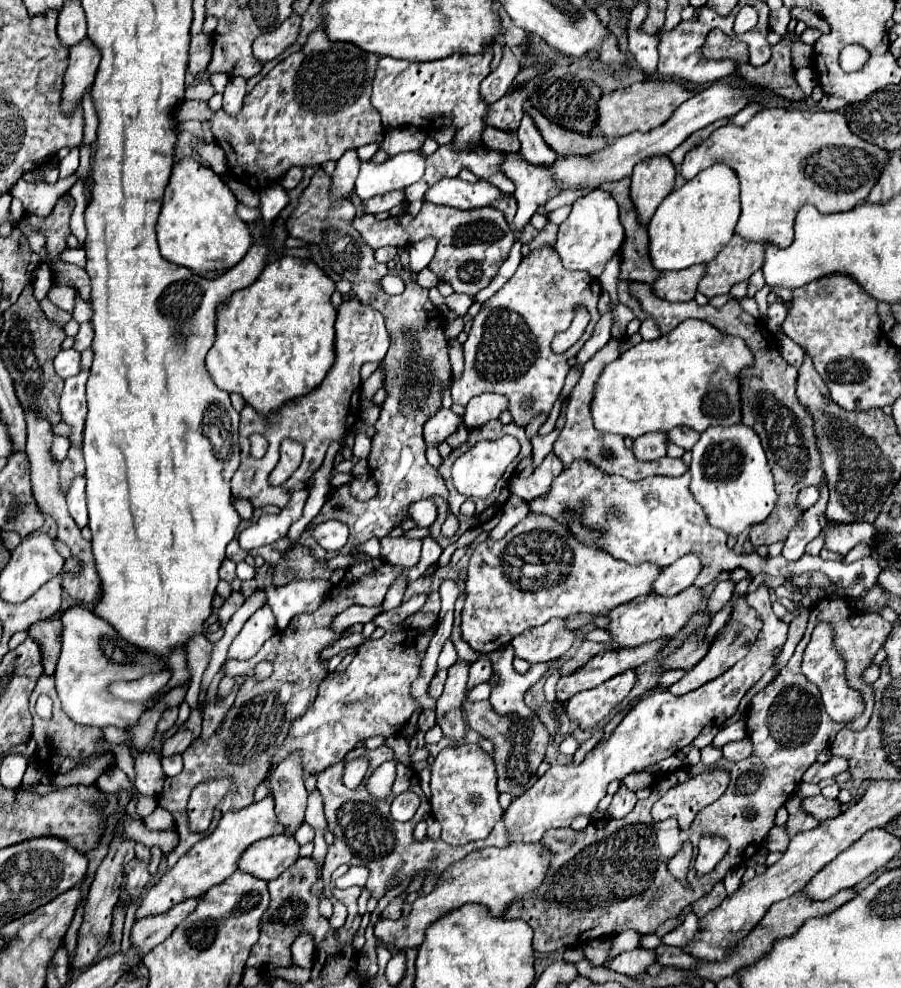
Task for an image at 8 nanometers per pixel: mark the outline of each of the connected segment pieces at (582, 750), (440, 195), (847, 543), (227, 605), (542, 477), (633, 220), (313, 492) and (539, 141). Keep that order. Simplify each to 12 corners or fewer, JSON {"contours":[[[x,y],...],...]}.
{"contours":[[[599,729],[579,747],[573,757],[581,763],[585,755],[602,738],[604,729]],[[441,179],[425,201],[463,209],[485,207],[505,195],[485,181]],[[869,523],[825,525],[825,549],[847,555],[859,543],[875,547]],[[233,591],[218,610],[223,627],[243,605],[240,591]],[[549,453],[525,481],[511,481],[509,491],[527,503],[547,495],[563,465]],[[631,179],[603,183],[621,209],[621,281],[653,283],[647,227],[629,197]],[[339,443],[327,449],[319,471],[309,479],[303,515],[289,529],[295,543],[329,495],[329,473]],[[529,115],[517,135],[527,161],[547,165],[557,157]]]}

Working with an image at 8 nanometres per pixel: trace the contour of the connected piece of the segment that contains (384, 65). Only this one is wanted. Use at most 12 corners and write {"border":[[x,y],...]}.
{"border":[[491,47],[429,63],[381,57],[383,129],[457,127],[483,151]]}

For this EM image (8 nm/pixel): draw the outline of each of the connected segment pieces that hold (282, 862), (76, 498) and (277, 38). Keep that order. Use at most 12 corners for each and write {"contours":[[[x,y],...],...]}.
{"contours":[[[273,835],[239,857],[239,871],[271,881],[297,861],[293,837]],[[77,477],[67,507],[77,527],[87,525],[85,477]],[[293,13],[279,29],[257,37],[253,53],[261,63],[297,41],[301,17]]]}

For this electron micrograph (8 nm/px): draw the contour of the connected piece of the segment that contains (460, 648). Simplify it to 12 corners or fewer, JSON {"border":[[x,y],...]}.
{"border":[[463,591],[455,603],[451,641],[459,661],[473,665],[479,653],[461,639],[461,609],[465,603]]}

